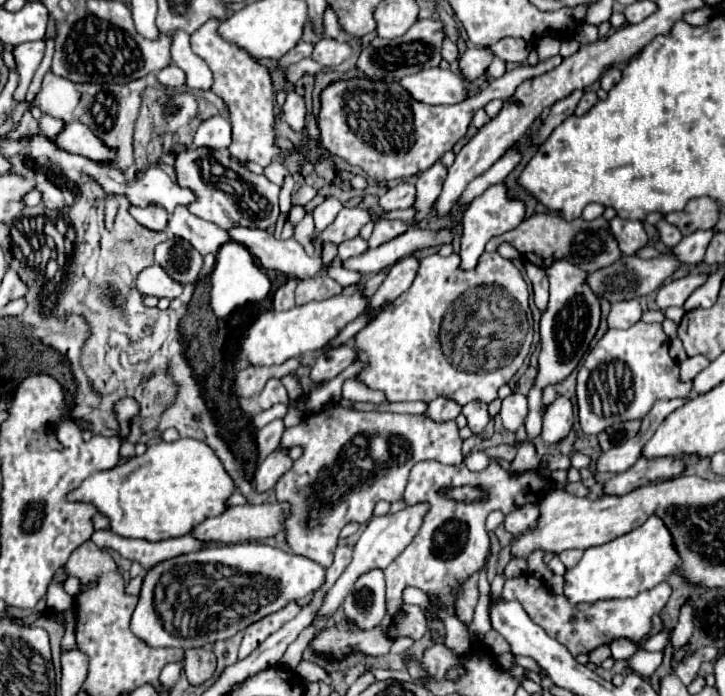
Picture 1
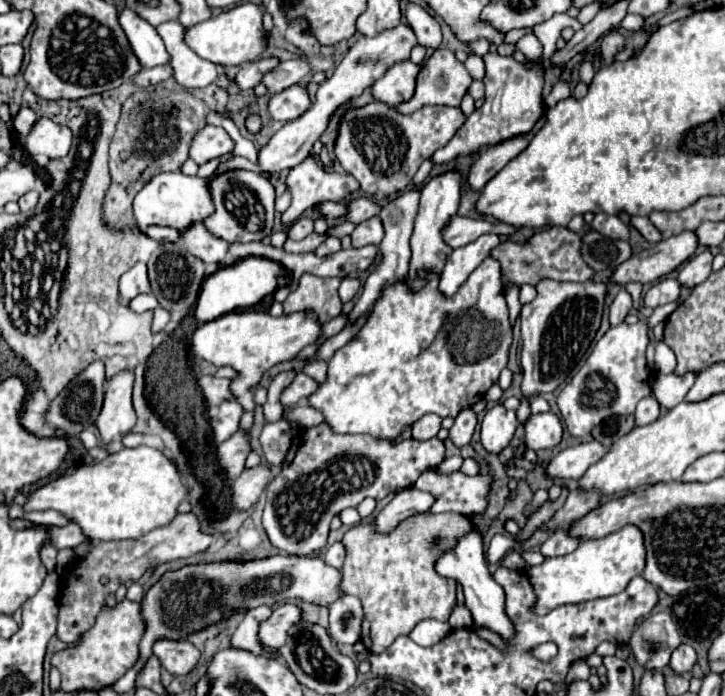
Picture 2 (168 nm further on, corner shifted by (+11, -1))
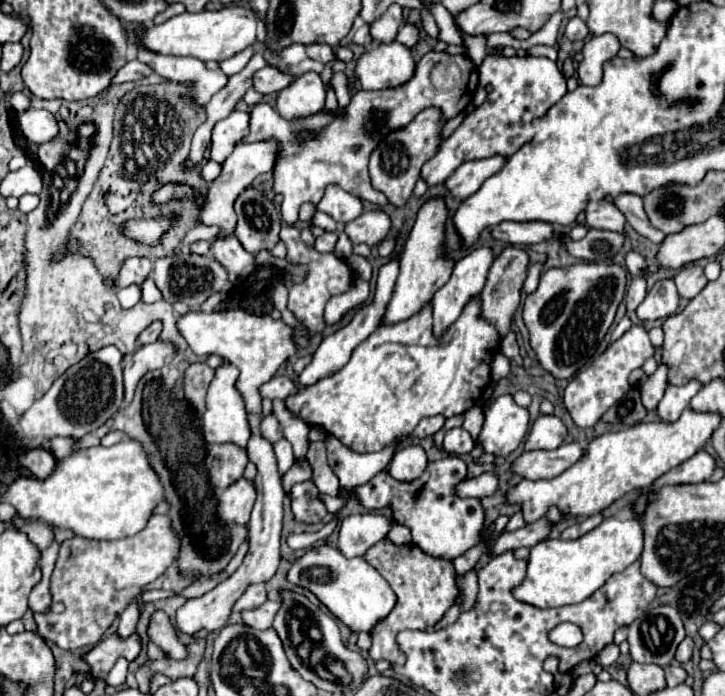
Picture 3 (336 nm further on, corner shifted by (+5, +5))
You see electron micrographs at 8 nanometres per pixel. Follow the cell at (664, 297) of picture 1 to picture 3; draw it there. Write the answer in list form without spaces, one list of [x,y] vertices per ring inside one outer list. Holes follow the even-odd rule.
[[[658,280],[644,298],[644,302],[636,308],[636,316],[640,322],[654,322],[668,318],[676,312],[678,300],[680,298],[674,288],[674,280]]]

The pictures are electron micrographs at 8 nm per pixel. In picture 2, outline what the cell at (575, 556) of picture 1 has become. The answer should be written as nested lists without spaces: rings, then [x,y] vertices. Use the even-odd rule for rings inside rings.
[[[558,530],[554,532],[540,548],[540,552],[546,556],[546,558],[556,558],[556,556],[566,556],[570,552],[574,552],[578,548],[580,540],[578,538],[570,538],[566,534],[566,530]]]

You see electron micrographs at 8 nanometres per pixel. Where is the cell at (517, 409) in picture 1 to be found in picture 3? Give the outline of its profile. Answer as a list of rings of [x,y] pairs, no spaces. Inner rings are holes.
[[[510,394],[498,396],[494,402],[478,400],[476,406],[484,412],[484,424],[476,444],[494,456],[512,454],[528,432],[528,410],[520,408]]]

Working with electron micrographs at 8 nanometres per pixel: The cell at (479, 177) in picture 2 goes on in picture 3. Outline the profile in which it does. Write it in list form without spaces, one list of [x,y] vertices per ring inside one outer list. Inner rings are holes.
[[[494,156],[494,158],[484,158],[484,160],[472,160],[472,162],[464,162],[446,182],[444,188],[458,200],[466,200],[468,196],[472,196],[486,178],[494,176],[506,160],[502,160],[502,156]]]

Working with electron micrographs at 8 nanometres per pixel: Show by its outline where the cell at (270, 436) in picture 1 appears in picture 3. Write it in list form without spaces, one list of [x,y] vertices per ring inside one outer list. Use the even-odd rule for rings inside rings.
[[[212,444],[206,454],[206,472],[216,490],[224,490],[242,478],[248,464],[246,452],[234,444]]]

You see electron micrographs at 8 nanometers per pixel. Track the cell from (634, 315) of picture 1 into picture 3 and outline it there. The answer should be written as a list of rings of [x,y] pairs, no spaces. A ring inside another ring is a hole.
[[[632,278],[626,294],[628,310],[636,310],[644,298],[646,298],[646,278]]]

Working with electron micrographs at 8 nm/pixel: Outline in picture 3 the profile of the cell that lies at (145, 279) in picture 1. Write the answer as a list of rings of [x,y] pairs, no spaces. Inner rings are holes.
[[[126,258],[120,266],[114,284],[118,288],[124,288],[126,284],[142,284],[142,280],[150,274],[150,270],[152,270],[152,262],[148,258]]]

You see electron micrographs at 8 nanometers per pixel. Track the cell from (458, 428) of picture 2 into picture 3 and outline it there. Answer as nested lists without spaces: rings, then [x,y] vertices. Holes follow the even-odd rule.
[[[452,428],[446,432],[444,438],[444,450],[452,456],[462,456],[462,454],[470,454],[474,448],[474,440],[472,436],[464,430],[464,428]]]

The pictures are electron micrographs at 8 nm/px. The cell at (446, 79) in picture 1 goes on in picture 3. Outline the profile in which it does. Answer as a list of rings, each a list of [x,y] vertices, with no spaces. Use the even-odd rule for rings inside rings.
[[[400,42],[378,44],[356,60],[356,78],[364,90],[382,90],[404,84],[414,74],[410,50]]]

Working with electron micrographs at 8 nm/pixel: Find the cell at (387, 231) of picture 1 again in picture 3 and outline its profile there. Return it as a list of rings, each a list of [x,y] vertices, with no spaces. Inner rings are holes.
[[[368,210],[368,212],[362,212],[356,220],[348,222],[344,226],[344,232],[352,244],[364,242],[368,246],[376,246],[386,238],[390,226],[392,226],[392,222],[386,212]]]

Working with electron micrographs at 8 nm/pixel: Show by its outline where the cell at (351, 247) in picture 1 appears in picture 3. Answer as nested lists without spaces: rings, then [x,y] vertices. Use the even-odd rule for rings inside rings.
[[[324,232],[322,236],[316,238],[314,248],[316,248],[318,252],[332,252],[332,250],[334,250],[334,244],[336,244],[336,238],[338,238],[338,234],[328,234],[328,232]]]

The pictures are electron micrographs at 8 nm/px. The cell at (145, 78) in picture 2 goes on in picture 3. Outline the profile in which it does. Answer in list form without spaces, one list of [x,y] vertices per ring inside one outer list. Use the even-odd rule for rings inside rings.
[[[130,60],[130,62],[126,62],[126,64],[124,64],[116,74],[114,74],[114,78],[110,80],[110,84],[136,82],[136,80],[148,76],[148,74],[152,74],[152,68],[150,68],[150,66],[142,64],[140,60]]]

